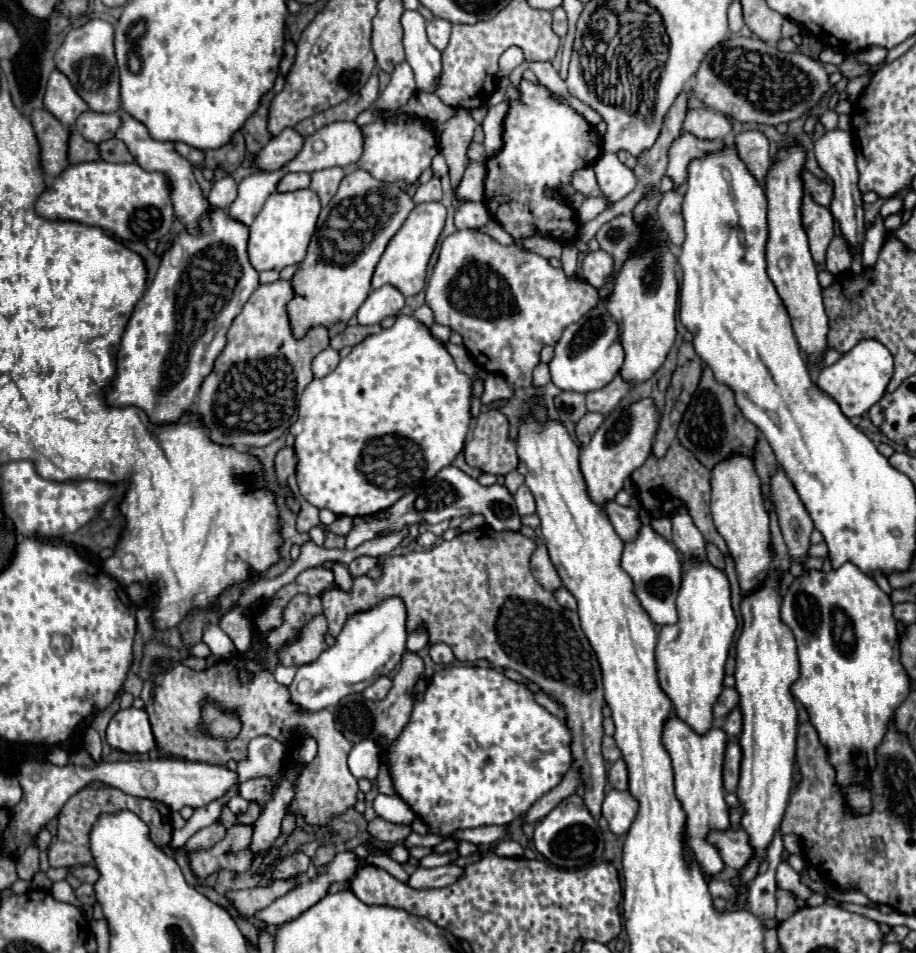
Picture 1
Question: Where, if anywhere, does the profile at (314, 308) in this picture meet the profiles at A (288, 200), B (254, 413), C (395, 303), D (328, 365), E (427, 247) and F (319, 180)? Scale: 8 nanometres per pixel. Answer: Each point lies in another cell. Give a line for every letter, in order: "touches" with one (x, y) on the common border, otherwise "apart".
A: touches (311, 235)
B: touches (289, 317)
C: touches (363, 302)
D: apart
E: touches (387, 245)
F: touches (337, 189)

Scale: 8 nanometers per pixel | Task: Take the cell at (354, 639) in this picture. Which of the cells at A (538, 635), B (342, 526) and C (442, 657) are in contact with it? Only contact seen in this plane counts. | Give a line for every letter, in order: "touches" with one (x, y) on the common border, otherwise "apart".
A: touches (376, 604)
B: apart
C: apart

